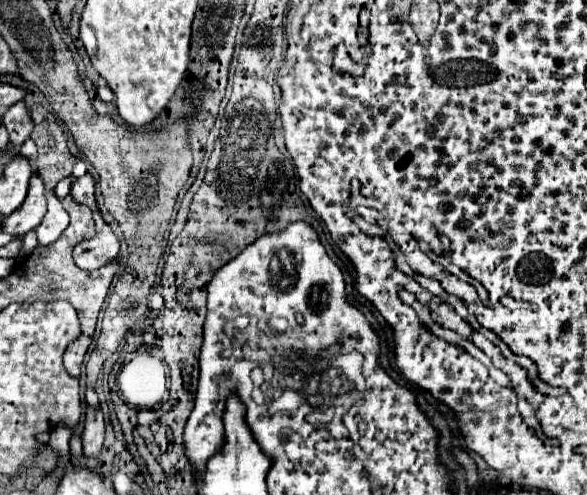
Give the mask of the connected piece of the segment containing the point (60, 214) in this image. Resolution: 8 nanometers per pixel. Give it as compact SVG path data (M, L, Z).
M53 190L49 192L47 202L49 202L49 210L47 210L43 222L35 228L37 230L37 240L43 246L55 242L61 236L61 232L67 228L67 224L69 224L69 214L61 206L61 202L57 200L57 196L55 196Z

